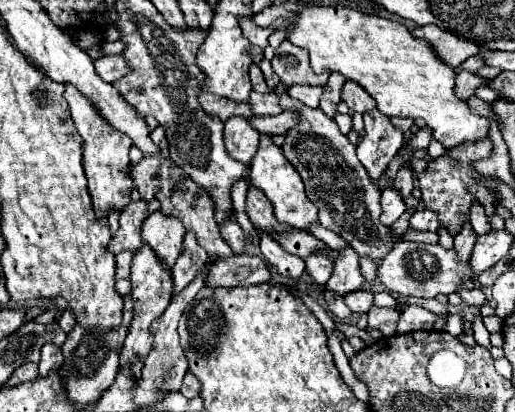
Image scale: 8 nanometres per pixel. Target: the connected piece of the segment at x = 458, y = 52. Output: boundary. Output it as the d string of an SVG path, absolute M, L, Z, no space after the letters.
M423 25L423 27L415 27L413 31L413 37L419 37L419 39L425 39L433 51L437 53L437 57L449 65L449 67L457 67L459 63L463 63L467 57L471 55L477 55L479 53L479 47L453 35L453 33L447 33L443 29L439 29L437 25Z

